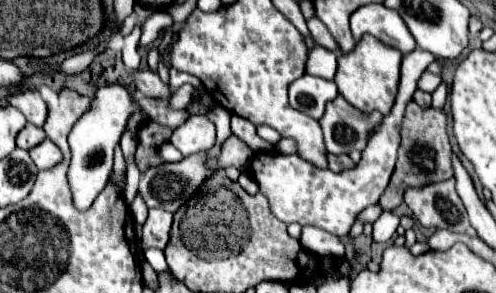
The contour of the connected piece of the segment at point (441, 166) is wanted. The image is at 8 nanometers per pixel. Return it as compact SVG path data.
M414 99L408 101L404 119L400 123L400 147L398 147L396 169L392 173L388 189L384 191L384 197L380 197L380 205L386 211L392 211L402 203L406 187L430 185L452 177L452 167L450 167L452 147L446 125L448 125L448 115L444 109L434 109L434 107L422 109Z

